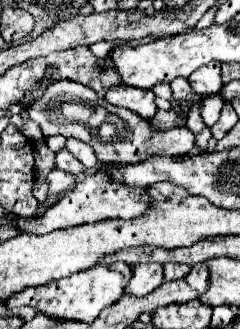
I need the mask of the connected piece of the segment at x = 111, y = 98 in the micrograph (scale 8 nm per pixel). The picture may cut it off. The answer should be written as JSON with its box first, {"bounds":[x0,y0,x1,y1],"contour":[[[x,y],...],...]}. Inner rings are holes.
{"bounds":[105,84,157,120],"contour":[[[121,84],[121,86],[109,88],[105,100],[109,104],[113,104],[113,106],[129,108],[129,110],[133,110],[135,114],[139,114],[145,120],[149,120],[157,112],[155,94],[151,90],[141,90],[141,88]]]}

